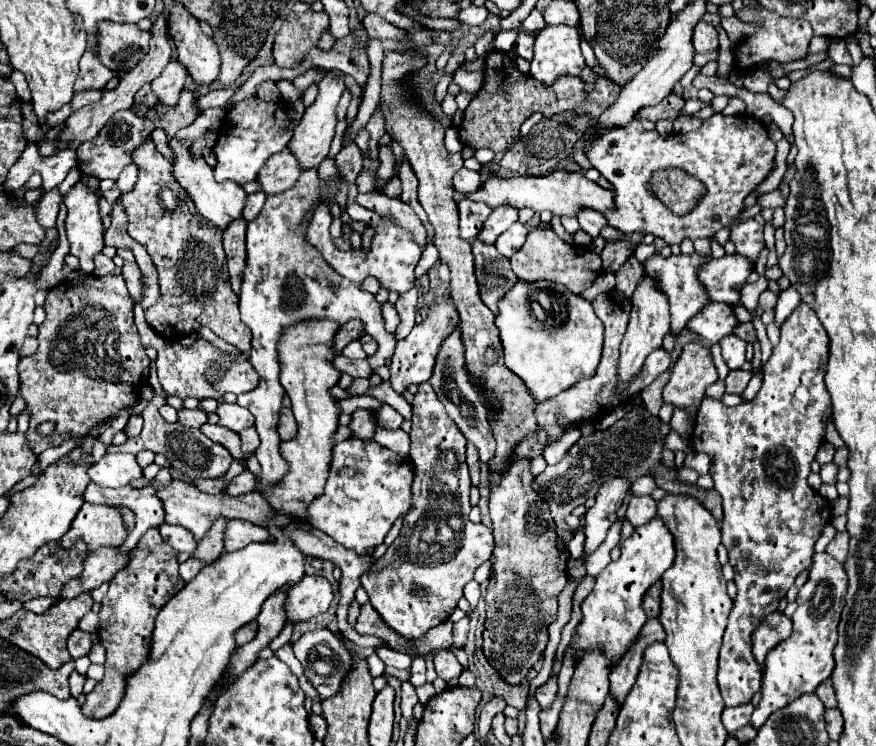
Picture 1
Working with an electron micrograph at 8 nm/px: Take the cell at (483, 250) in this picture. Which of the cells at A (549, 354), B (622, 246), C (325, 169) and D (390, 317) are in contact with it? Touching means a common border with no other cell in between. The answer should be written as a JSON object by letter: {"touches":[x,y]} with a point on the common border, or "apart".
{"A":{"touches":[506,295]},"B":"apart","C":"apart","D":"apart"}

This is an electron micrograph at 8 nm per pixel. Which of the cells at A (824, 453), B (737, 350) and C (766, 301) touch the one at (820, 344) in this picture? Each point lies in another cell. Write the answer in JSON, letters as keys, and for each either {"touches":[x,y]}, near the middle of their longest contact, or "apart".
{"A":{"touches":[818,448]},"B":"apart","C":"apart"}

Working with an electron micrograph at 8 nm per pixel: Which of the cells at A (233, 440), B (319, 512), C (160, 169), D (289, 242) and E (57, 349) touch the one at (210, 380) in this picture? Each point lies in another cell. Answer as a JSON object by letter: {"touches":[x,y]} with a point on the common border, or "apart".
{"A":"apart","B":"apart","C":{"touches":[157,332]},"D":{"touches":[257,374]},"E":{"touches":[132,310]}}

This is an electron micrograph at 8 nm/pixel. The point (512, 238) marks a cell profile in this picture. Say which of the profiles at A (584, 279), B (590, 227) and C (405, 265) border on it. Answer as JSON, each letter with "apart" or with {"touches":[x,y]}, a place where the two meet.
{"A":{"touches":[522,244]},"B":"apart","C":"apart"}

